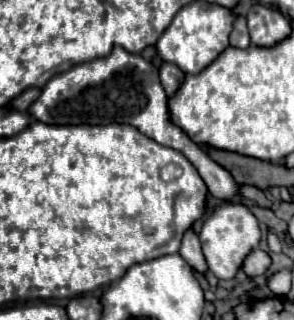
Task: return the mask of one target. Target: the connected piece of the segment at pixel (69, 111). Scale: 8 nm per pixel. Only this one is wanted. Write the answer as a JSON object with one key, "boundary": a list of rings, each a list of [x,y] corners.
{"boundary":[[[118,45],[108,57],[74,65],[72,69],[52,77],[42,89],[40,97],[30,105],[28,115],[48,125],[128,123],[136,127],[140,133],[158,141],[160,145],[166,145],[184,153],[188,161],[198,169],[212,197],[222,201],[232,201],[232,197],[238,195],[240,191],[240,185],[224,167],[212,161],[204,153],[204,149],[196,145],[180,127],[172,125],[170,113],[168,113],[168,97],[160,85],[158,69],[150,61],[142,59],[140,55],[128,53]]]}

